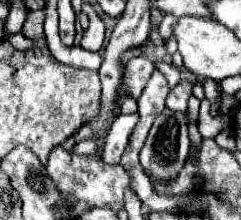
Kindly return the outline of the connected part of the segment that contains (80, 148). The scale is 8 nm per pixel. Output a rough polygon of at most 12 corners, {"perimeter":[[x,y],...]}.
{"perimeter":[[85,140],[74,146],[73,154],[93,155],[98,150],[95,140]]}

